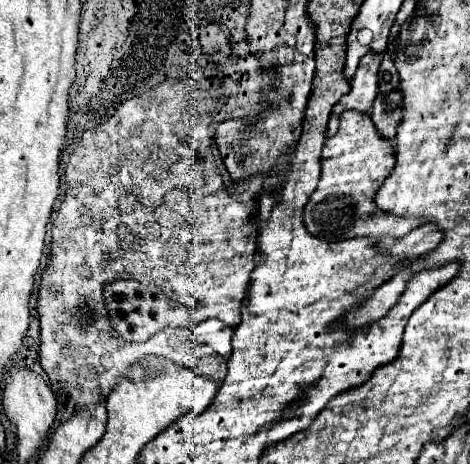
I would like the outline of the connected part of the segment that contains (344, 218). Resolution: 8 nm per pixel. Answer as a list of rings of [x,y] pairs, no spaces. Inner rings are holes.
[[[345,111],[339,117],[339,131],[325,139],[321,155],[321,179],[315,193],[303,209],[303,221],[311,235],[325,241],[339,241],[347,237],[367,237],[379,241],[381,237],[401,237],[419,227],[415,217],[393,217],[381,213],[373,205],[373,197],[395,165],[395,147],[385,141],[367,113]]]

